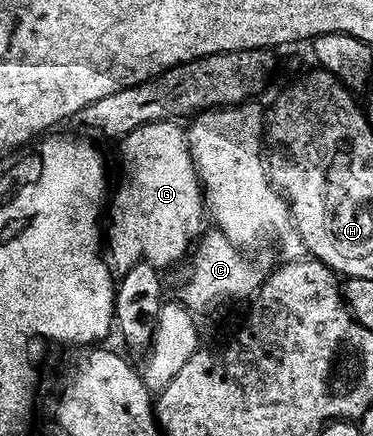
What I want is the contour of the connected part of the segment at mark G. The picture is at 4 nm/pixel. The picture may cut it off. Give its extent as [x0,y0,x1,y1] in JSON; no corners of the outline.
[103,120,207,278]

